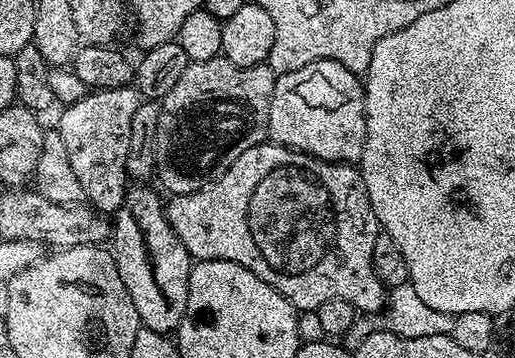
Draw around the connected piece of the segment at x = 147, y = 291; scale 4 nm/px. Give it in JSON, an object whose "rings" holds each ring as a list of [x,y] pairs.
{"rings":[[[131,186],[127,197],[113,216],[113,255],[115,265],[133,298],[133,306],[142,327],[171,334],[176,331],[187,309],[187,287],[193,257],[185,250],[181,238],[169,226],[164,201],[151,186]]]}

